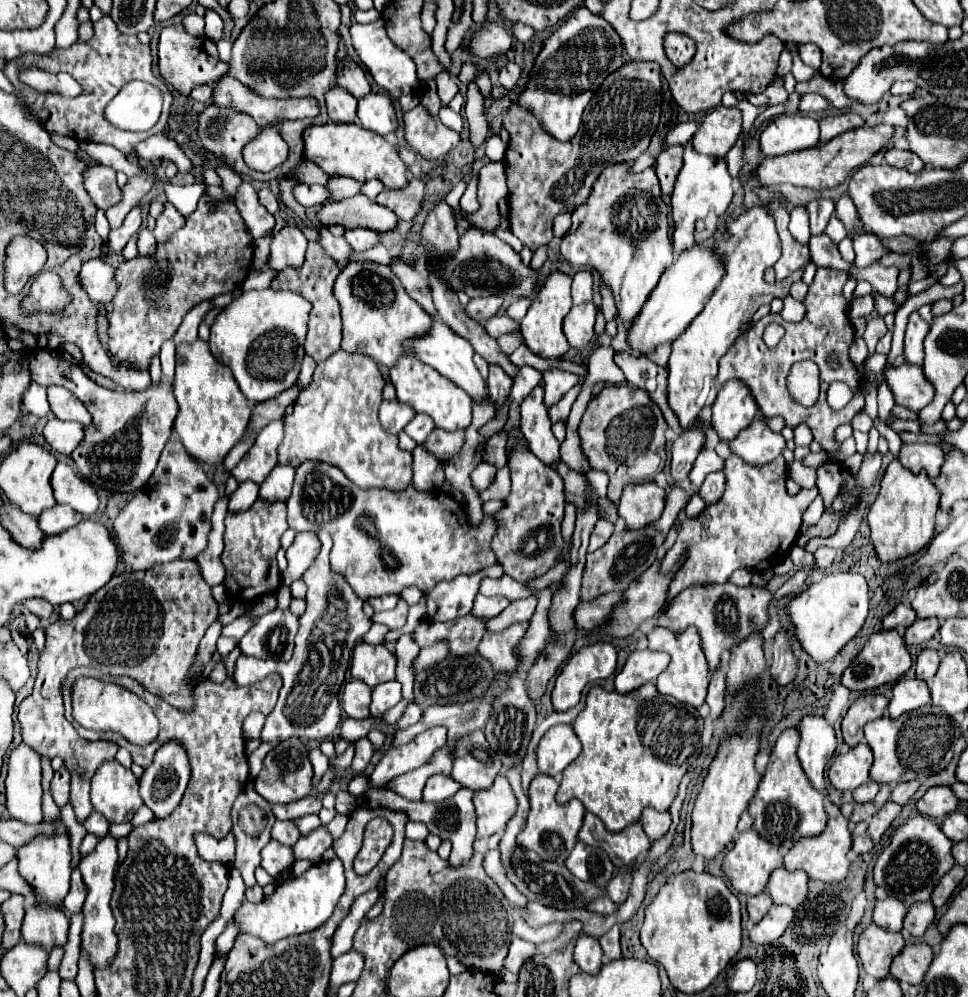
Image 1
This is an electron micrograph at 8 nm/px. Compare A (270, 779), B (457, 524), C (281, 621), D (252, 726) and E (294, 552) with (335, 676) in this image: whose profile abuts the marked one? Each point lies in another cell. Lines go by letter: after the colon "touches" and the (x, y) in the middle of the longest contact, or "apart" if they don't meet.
A: touches (290, 738)
B: touches (335, 572)
C: touches (272, 658)
D: touches (262, 727)
E: touches (316, 556)

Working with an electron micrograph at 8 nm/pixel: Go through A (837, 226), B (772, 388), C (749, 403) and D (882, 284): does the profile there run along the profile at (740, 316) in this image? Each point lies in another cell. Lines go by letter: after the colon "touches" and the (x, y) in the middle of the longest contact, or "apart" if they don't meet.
A: apart
B: touches (721, 358)
C: touches (716, 395)
D: apart

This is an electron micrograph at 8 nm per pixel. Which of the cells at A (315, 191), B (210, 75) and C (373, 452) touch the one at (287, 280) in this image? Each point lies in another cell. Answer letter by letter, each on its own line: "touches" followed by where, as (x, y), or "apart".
A: apart
B: apart
C: touches (328, 356)

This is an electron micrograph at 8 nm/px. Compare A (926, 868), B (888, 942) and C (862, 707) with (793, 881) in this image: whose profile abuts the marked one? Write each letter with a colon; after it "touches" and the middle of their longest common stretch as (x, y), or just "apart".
A: apart
B: apart
C: apart

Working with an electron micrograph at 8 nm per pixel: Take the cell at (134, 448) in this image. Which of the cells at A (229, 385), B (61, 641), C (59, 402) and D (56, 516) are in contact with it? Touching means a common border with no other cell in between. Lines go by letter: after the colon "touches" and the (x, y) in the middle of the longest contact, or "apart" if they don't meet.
A: touches (176, 403)
B: apart
C: touches (78, 399)
D: apart

